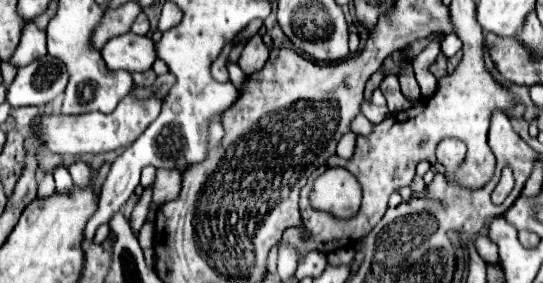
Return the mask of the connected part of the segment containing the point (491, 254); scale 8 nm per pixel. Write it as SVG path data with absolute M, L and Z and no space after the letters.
M478 236L478 254L484 258L484 262L488 264L498 264L498 252L496 252L496 244L488 238L488 236Z

